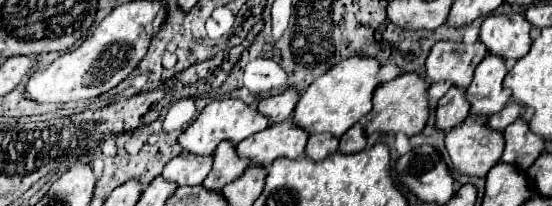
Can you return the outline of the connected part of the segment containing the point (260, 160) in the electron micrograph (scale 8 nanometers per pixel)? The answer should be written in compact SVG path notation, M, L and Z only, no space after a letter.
M284 120L270 124L260 134L252 134L252 138L240 142L236 150L240 156L248 156L254 164L268 166L280 156L292 160L304 156L308 136L308 130L296 126L292 120Z

